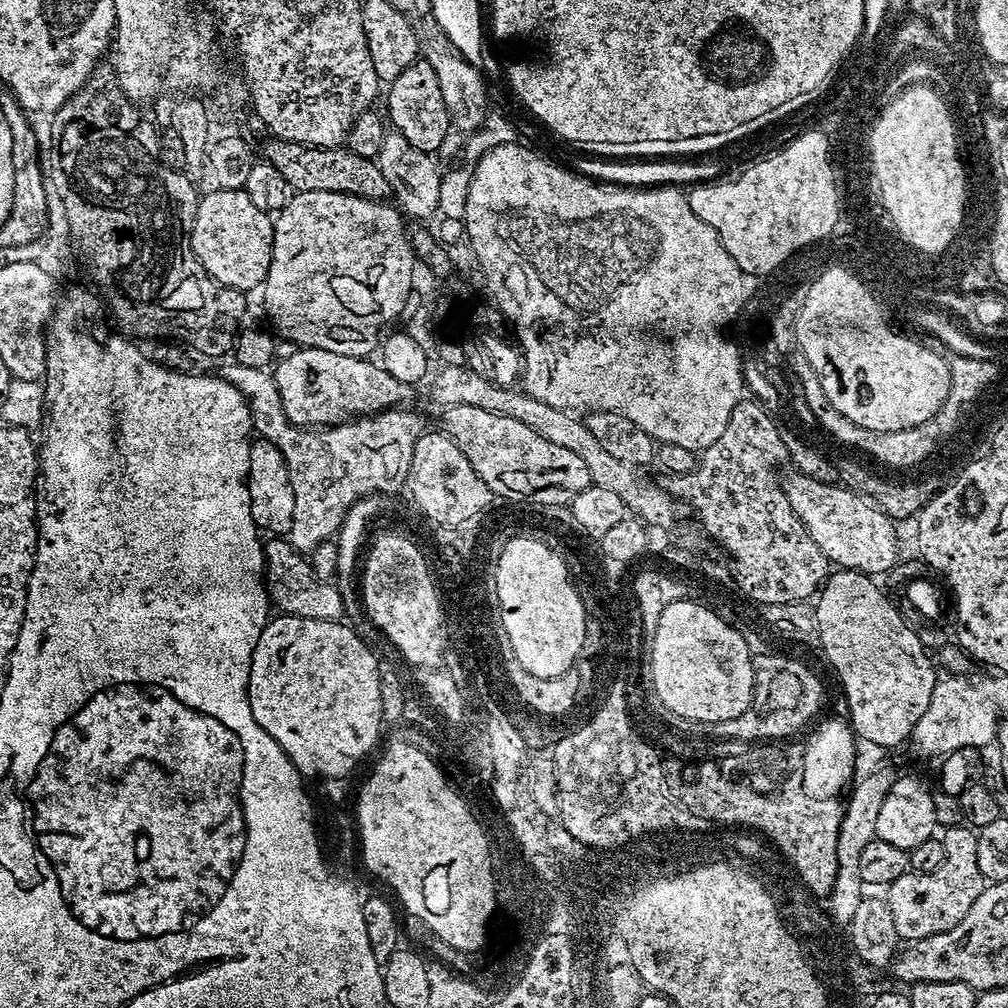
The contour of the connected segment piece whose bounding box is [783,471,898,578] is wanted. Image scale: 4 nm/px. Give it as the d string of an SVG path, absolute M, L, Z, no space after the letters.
M793 471L791 475L783 477L786 498L790 502L790 506L794 506L794 514L798 514L798 518L804 523L804 528L810 534L810 538L814 538L814 542L818 542L818 550L822 550L822 554L826 554L826 558L833 565L844 570L863 572L873 578L879 577L879 572L887 574L896 565L898 561L898 555L896 555L897 525L886 513L880 511L875 504L869 502L860 493L851 492L849 488L840 484L818 482L797 471Z

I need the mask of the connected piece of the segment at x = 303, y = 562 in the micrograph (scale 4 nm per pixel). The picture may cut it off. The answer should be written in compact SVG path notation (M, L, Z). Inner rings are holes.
M268 538L264 546L264 588L269 601L276 604L285 616L298 618L318 618L319 620L343 621L344 603L339 587L335 583L320 580L314 574L311 563L284 538Z

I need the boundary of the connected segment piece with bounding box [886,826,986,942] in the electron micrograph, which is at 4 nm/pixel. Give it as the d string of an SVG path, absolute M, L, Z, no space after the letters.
M971 827L945 828L942 832L946 858L942 866L933 872L902 874L893 884L887 885L886 901L899 939L904 942L930 938L930 934L942 934L954 930L966 914L978 894L982 894L986 881L982 870L978 870L978 842L976 832Z

